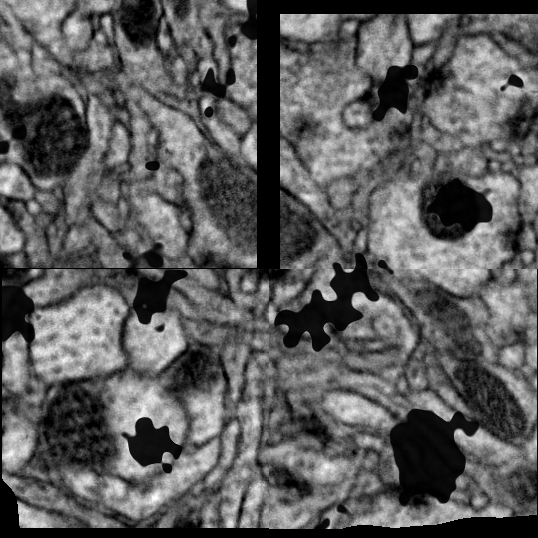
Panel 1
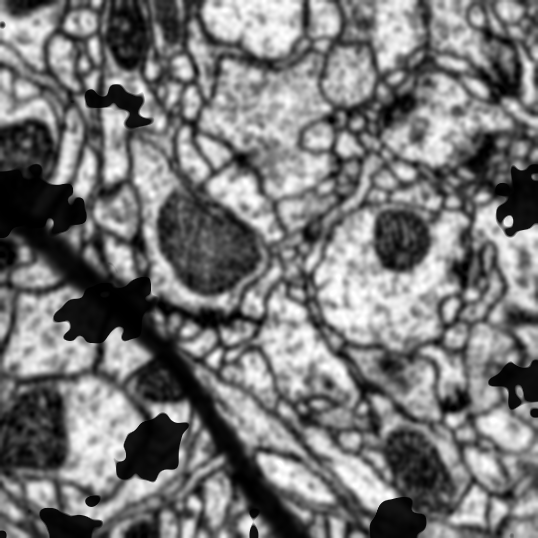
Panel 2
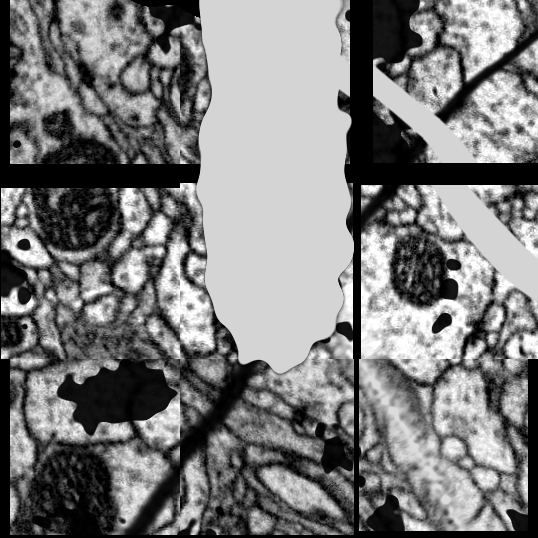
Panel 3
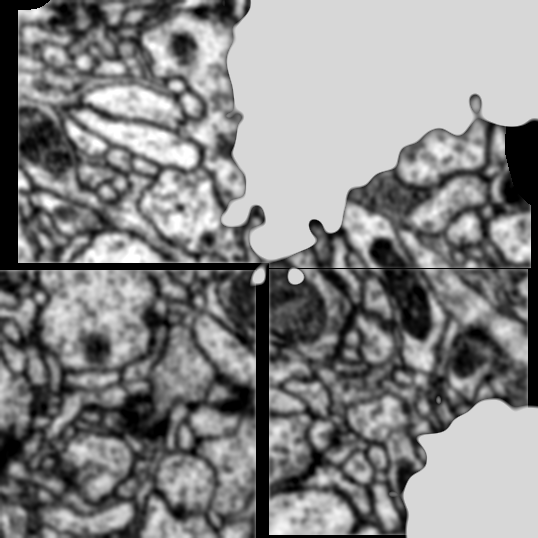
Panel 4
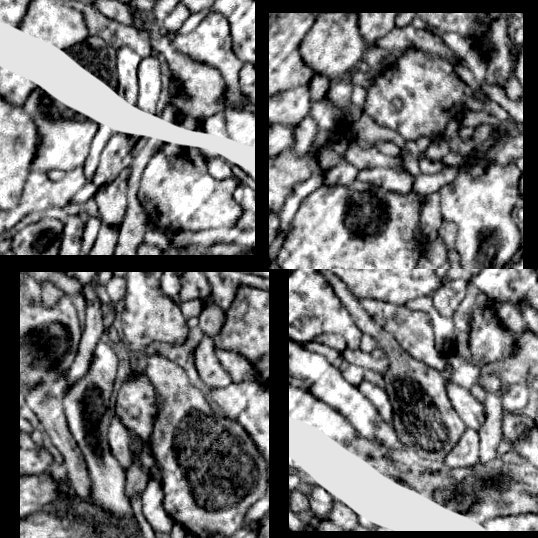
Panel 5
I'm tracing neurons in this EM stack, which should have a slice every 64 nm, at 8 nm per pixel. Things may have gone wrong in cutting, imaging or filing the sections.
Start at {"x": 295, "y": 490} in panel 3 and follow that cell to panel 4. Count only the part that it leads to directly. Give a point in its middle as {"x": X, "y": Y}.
{"x": 131, "y": 101}

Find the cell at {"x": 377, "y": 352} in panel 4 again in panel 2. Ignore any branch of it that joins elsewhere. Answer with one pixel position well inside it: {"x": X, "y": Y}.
{"x": 118, "y": 211}

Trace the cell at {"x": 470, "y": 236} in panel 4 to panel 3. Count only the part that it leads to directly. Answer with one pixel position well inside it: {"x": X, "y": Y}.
{"x": 99, "y": 313}

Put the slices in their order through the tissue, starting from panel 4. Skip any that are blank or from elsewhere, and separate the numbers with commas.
4, 5, 2, 1, 3

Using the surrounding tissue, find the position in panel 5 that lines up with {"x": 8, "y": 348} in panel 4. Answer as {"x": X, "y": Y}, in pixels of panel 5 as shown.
{"x": 449, "y": 241}

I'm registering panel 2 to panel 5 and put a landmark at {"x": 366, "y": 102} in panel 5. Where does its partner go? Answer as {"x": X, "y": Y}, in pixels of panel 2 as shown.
{"x": 386, "y": 136}

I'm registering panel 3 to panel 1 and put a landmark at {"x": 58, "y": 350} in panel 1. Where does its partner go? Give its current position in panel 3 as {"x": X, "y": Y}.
{"x": 53, "y": 414}

